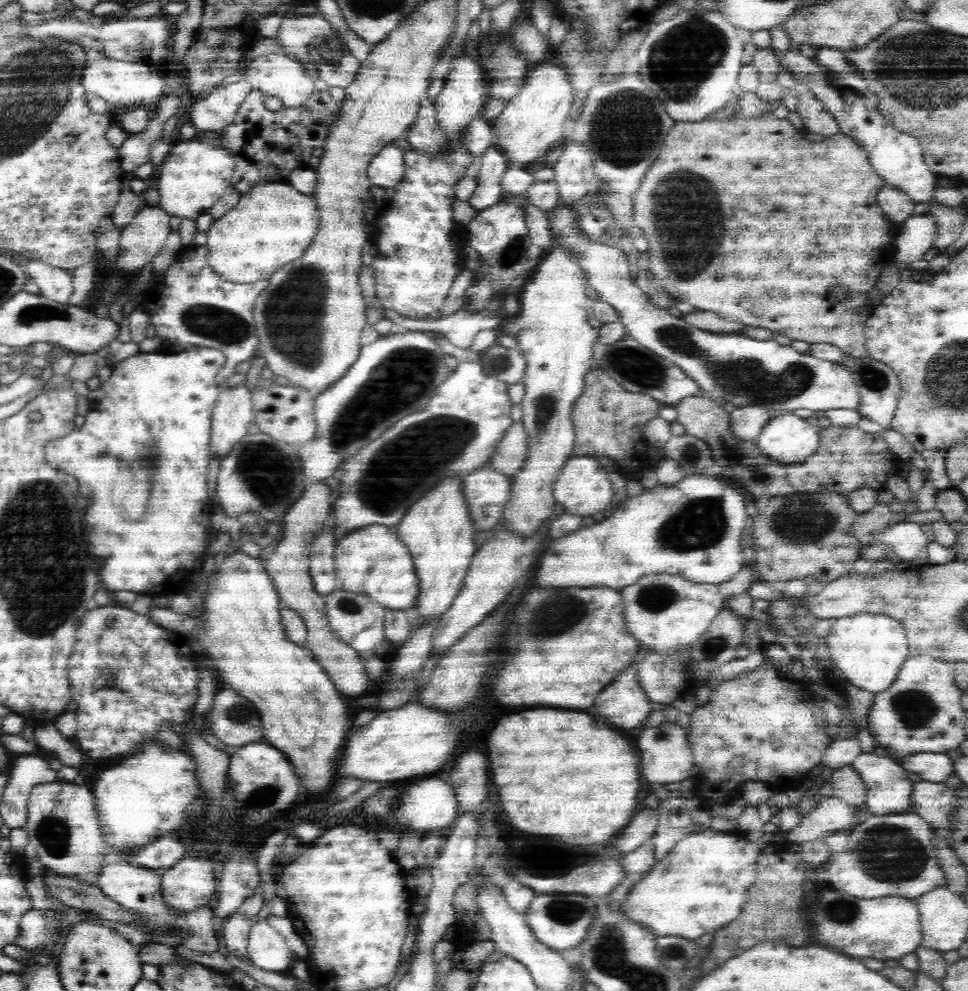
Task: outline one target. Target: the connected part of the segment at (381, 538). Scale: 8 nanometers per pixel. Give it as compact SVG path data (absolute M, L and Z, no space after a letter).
M378 524L340 536L342 540L337 538L334 563L341 590L370 596L371 600L388 609L408 609L417 604L420 595L418 575L409 549L396 532Z

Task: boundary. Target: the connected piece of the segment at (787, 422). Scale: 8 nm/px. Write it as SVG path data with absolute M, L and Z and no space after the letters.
M796 414L773 416L756 438L764 455L786 464L810 458L819 446L820 428Z

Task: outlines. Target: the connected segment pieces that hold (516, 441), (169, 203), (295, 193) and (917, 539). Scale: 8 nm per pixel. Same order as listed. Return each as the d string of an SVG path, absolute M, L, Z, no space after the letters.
M513 421L496 447L496 454L491 456L488 466L498 469L510 477L518 474L527 457L529 436L523 421Z
M190 140L172 148L170 156L160 166L156 187L160 196L159 206L168 214L196 219L206 214L221 200L222 194L232 186L235 161L223 146L212 145L210 140Z
M282 181L254 186L234 208L213 219L206 232L208 264L233 283L268 280L278 266L292 263L314 240L320 228L320 211L313 195L306 195Z
M901 521L898 524L891 524L884 531L879 533L877 540L870 545L864 546L860 557L872 559L872 561L886 561L888 549L896 551L900 561L912 561L920 552L926 550L929 540L923 530L917 524Z

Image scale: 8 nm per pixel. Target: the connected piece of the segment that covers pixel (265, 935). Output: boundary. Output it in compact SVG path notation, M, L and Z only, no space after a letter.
M257 920L251 926L247 956L258 968L278 973L286 971L296 959L284 936L266 920Z

